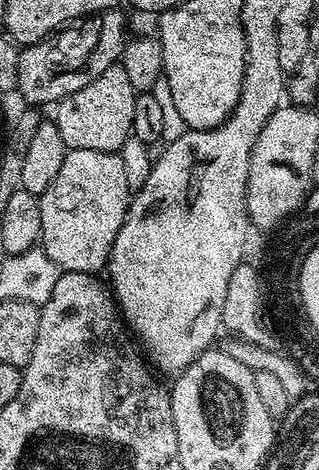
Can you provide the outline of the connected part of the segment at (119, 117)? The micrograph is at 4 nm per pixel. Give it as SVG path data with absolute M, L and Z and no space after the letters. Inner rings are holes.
M122 63L109 66L102 74L97 74L89 86L81 86L73 94L59 101L53 108L53 119L61 138L65 138L67 149L101 150L118 153L127 139L132 136L133 106L136 98L133 82L125 75Z

